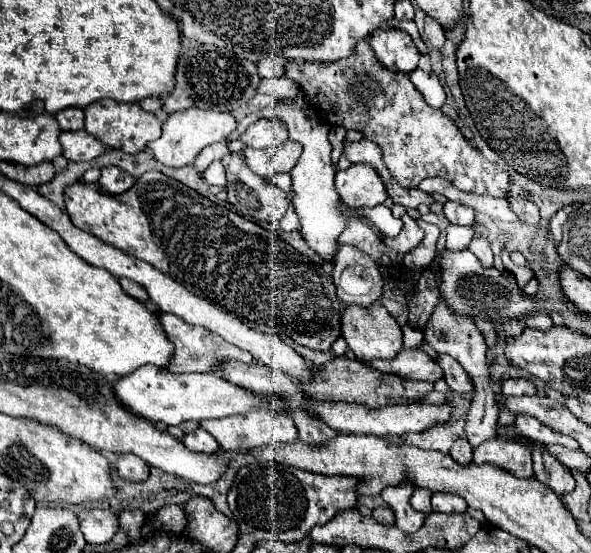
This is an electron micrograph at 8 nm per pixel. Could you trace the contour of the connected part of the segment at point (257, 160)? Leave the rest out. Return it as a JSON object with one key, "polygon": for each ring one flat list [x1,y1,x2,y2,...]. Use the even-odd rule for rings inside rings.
{"polygon":[[285,143,277,149,245,149,245,161,253,173,259,177,271,177,279,173,289,173,303,151,301,143]]}

